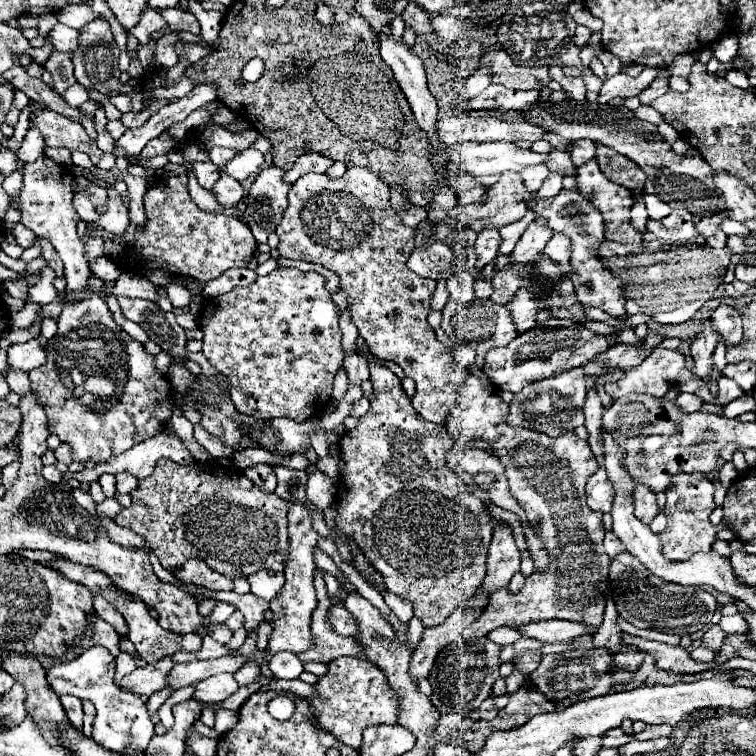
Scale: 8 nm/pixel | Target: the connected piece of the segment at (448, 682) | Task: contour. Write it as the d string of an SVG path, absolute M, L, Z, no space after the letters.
M488 636L452 642L450 646L444 646L436 660L434 668L430 672L430 684L432 684L432 704L436 704L436 710L440 714L450 712L472 712L476 710L490 694L492 684L500 678L500 652L502 646L494 644Z

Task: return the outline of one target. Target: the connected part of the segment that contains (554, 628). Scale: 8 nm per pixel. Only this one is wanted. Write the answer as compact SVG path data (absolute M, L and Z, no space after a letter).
M540 620L536 624L524 624L522 630L528 638L542 642L572 642L584 634L592 634L586 624L564 622L564 620Z

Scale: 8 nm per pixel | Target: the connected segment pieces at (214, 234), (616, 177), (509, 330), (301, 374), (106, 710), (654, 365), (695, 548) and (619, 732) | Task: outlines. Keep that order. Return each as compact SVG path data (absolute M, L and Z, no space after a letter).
M186 174L156 180L144 196L144 210L148 218L146 226L134 228L130 224L126 234L120 238L98 228L100 236L114 238L126 246L124 260L118 260L118 266L124 270L160 268L168 274L188 274L208 282L222 276L230 268L248 268L248 262L256 252L258 244L244 220L224 214L208 214L192 202Z
M596 144L596 160L608 180L626 186L634 194L642 194L646 174L640 170L638 164L634 164L626 156L620 156L614 148L604 144Z
M476 298L470 304L462 304L462 302L456 302L456 300L448 300L446 308L442 310L442 316L444 316L442 318L442 330L456 344L468 344L468 342L476 342L480 338L490 338L490 336L494 336L500 342L508 344L510 340L514 340L518 336L516 326L512 322L512 316L510 316L508 308L498 306L492 300L480 300L480 298Z
M284 268L284 270L274 270L270 272L268 276L258 276L256 282L252 286L244 286L244 288L234 288L222 296L216 296L216 298L206 298L204 304L202 304L202 310L200 310L200 328L204 332L204 356L208 358L208 362L212 366L216 366L220 372L224 372L230 380L232 380L232 388L230 388L230 396L232 396L232 402L236 406L236 410L240 414L246 414L246 416L252 416L256 420L268 420L268 418L278 418L278 416L284 416L284 418L292 418L292 420L308 420L312 416L320 416L322 412L326 412L328 404L332 402L332 384L334 384L334 376L336 376L336 370L340 368L342 364L342 346L340 346L340 340L342 340L342 332L340 332L340 308L336 306L336 302L332 300L332 294L326 290L326 278L316 274L316 272L310 272L310 274L302 274L294 268Z
M92 646L84 650L78 658L62 664L54 664L50 670L46 670L48 686L58 694L70 694L78 698L88 698L96 706L96 718L94 718L94 730L92 738L114 752L128 754L136 750L146 750L148 742L154 736L154 724L150 720L150 712L146 704L140 700L140 696L130 696L128 692L120 690L114 684L114 658L106 648Z
M656 348L642 364L626 368L624 378L606 384L610 396L626 396L628 392L646 392L654 396L664 396L676 382L680 370L686 368L686 358L678 350Z
M676 476L676 484L666 492L664 514L668 518L668 526L658 534L662 542L662 554L666 560L688 560L695 553L708 553L716 541L716 530L708 516L716 508L714 504L714 484L708 476Z
M614 728L602 736L602 748L620 748L630 740L634 740L634 734L626 734L622 728Z

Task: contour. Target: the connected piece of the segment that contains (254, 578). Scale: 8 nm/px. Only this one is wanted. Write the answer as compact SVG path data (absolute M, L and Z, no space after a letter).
M258 570L250 574L248 584L252 586L252 594L264 600L272 600L278 590L284 586L284 572L274 572L274 570Z

